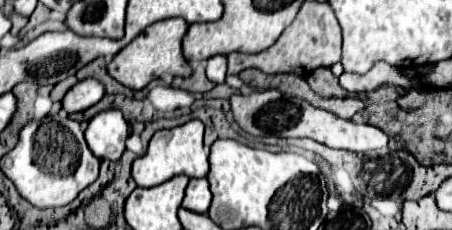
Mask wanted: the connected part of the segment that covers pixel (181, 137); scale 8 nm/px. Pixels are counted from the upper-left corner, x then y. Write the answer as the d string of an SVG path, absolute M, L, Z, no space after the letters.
M190 120L170 130L158 130L152 136L146 154L136 158L132 164L134 182L142 188L152 188L178 174L184 174L188 178L204 178L208 174L208 154L204 152L202 136L204 136L204 124L200 120Z

